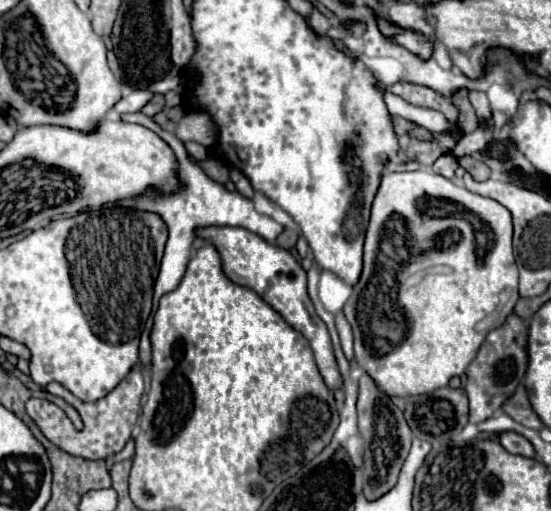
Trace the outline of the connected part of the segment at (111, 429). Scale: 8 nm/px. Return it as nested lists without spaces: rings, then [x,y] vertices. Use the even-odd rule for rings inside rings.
[[[132,369],[128,373],[128,377],[114,391],[110,391],[106,397],[102,397],[102,399],[98,399],[94,403],[86,403],[86,401],[76,399],[60,383],[50,383],[46,389],[52,395],[58,395],[64,401],[68,401],[80,413],[80,417],[84,421],[84,429],[76,431],[72,421],[66,417],[64,411],[60,411],[58,405],[50,403],[46,399],[30,399],[26,403],[26,411],[38,423],[40,431],[54,445],[58,445],[60,449],[64,449],[64,451],[68,451],[72,455],[78,455],[78,457],[84,457],[84,459],[106,459],[108,455],[114,455],[114,453],[122,451],[122,447],[130,439],[132,427],[134,427],[134,423],[138,419],[138,411],[140,411],[140,399],[142,399],[142,393],[144,393],[144,381],[142,381],[142,373]]]

